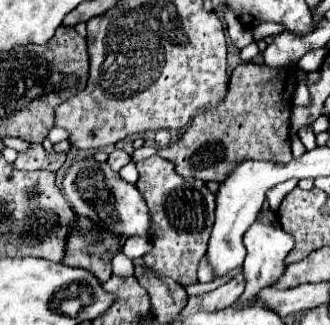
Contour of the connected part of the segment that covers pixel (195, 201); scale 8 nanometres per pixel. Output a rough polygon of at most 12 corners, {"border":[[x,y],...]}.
{"border":[[155,155],[137,163],[151,211],[143,263],[181,285],[213,227],[215,195]]}

